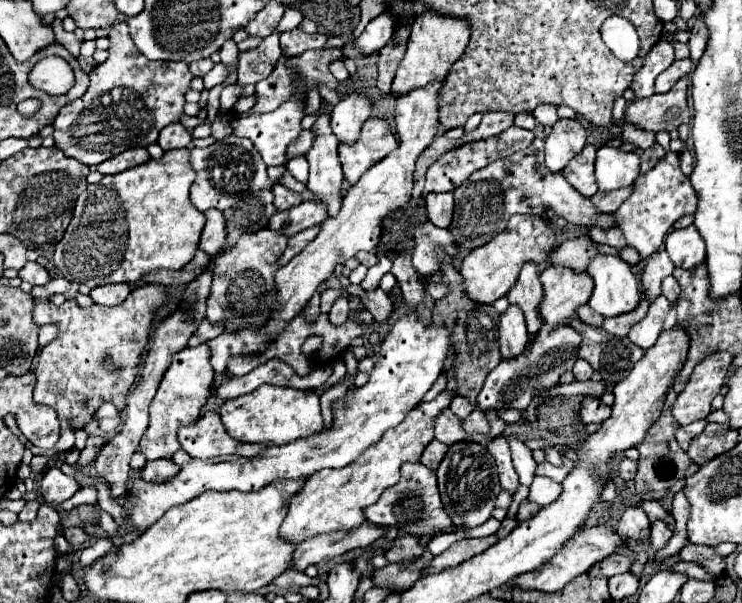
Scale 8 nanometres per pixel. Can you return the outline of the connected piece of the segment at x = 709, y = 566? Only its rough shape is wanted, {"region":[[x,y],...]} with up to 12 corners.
{"region":[[685,545],[679,559],[723,575],[723,557],[705,545]]}

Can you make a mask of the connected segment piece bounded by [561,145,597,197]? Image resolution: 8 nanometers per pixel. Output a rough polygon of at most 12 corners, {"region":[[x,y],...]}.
{"region":[[595,145],[569,161],[563,177],[583,195],[597,193]]}

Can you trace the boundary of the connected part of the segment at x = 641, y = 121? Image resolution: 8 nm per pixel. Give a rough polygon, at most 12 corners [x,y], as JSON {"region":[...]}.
{"region":[[687,79],[629,103],[625,123],[673,131],[691,123]]}

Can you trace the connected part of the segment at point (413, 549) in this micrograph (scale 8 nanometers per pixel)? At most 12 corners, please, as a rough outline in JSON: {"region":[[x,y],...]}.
{"region":[[417,537],[395,539],[385,553],[389,563],[423,553]]}

